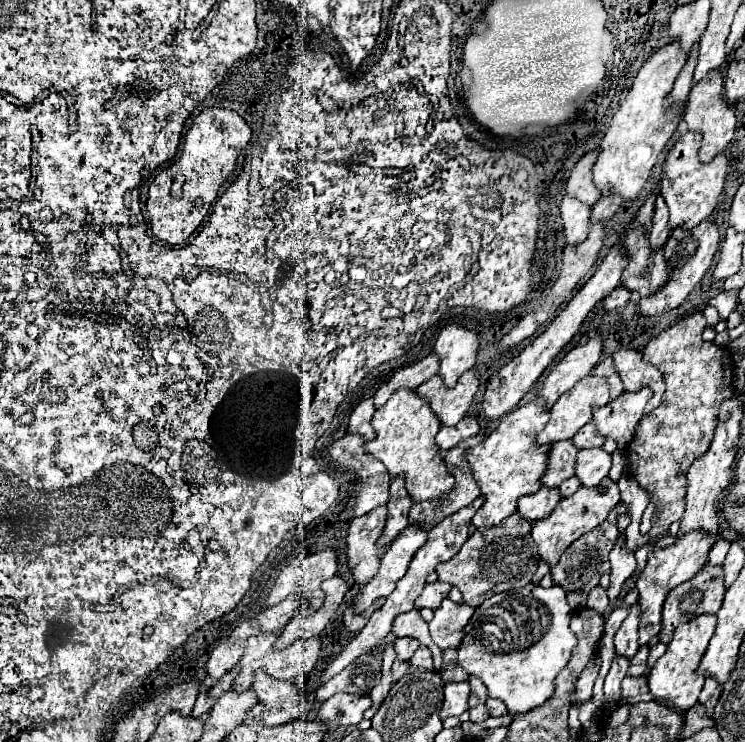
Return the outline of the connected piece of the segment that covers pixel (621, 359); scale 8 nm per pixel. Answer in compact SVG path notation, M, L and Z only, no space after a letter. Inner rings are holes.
M620 349L612 355L614 367L622 379L624 391L640 391L642 387L650 387L653 391L653 397L646 405L644 414L649 413L661 402L662 393L664 393L664 381L662 375L656 367L648 365L642 361L642 355L634 349Z

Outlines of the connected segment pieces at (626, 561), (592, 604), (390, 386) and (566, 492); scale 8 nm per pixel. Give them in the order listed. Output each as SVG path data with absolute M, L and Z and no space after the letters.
M620 536L610 553L610 589L608 589L608 597L616 599L620 595L622 583L632 575L632 571L636 569L636 559L634 553L630 553L626 547L625 538Z
M599 586L593 588L588 594L587 607L596 610L601 613L609 605L609 599L606 595L606 591Z
M434 353L426 355L424 359L400 369L394 373L394 377L384 383L376 393L374 393L374 407L382 407L382 403L386 403L390 399L390 395L396 389L416 389L418 385L422 385L424 381L428 381L432 375L436 375L438 371L438 357Z
M570 477L570 479L566 479L558 489L560 489L560 497L564 499L564 497L570 497L570 495L574 495L576 491L578 491L578 487L580 487L580 483L578 483L578 479L576 477Z

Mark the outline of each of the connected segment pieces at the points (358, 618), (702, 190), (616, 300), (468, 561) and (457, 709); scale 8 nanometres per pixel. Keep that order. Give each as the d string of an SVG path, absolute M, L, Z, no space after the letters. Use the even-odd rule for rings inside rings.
M380 597L380 599L376 599L376 603L372 603L372 607L368 607L368 609L364 609L360 615L354 615L352 613L352 609L346 609L344 611L344 627L350 631L350 633L360 633L362 631L362 627L368 623L368 619L370 619L370 615L376 611L376 609L380 609L384 605L384 597Z
M684 133L678 137L674 147L670 149L666 163L664 163L664 179L660 183L660 193L666 199L666 205L670 209L670 221L668 227L676 229L694 229L700 221L704 221L716 207L718 197L724 189L724 177L726 177L726 157L716 155L710 163L698 161L698 147L700 147L700 135L698 133Z
M620 285L608 297L604 297L602 303L604 303L604 309L616 309L616 307L624 307L628 303L628 299L630 299L630 291Z
M514 513L496 527L474 531L452 559L436 567L438 579L458 587L464 595L464 601L472 607L478 607L484 599L488 599L494 593L520 589L528 585L540 563L538 549L530 537L530 527L530 521Z
M468 681L446 683L444 685L444 705L442 705L442 711L440 711L440 719L444 721L446 717L462 715L468 709L468 695L470 695Z

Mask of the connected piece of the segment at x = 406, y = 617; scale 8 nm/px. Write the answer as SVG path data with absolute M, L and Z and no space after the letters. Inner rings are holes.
M418 609L398 615L398 617L394 619L392 633L394 633L396 637L414 637L414 639L418 639L422 645L430 647L430 651L434 653L434 669L440 671L442 651L440 651L440 647L432 641L430 633L428 633L428 623L420 617L420 611L418 611Z

